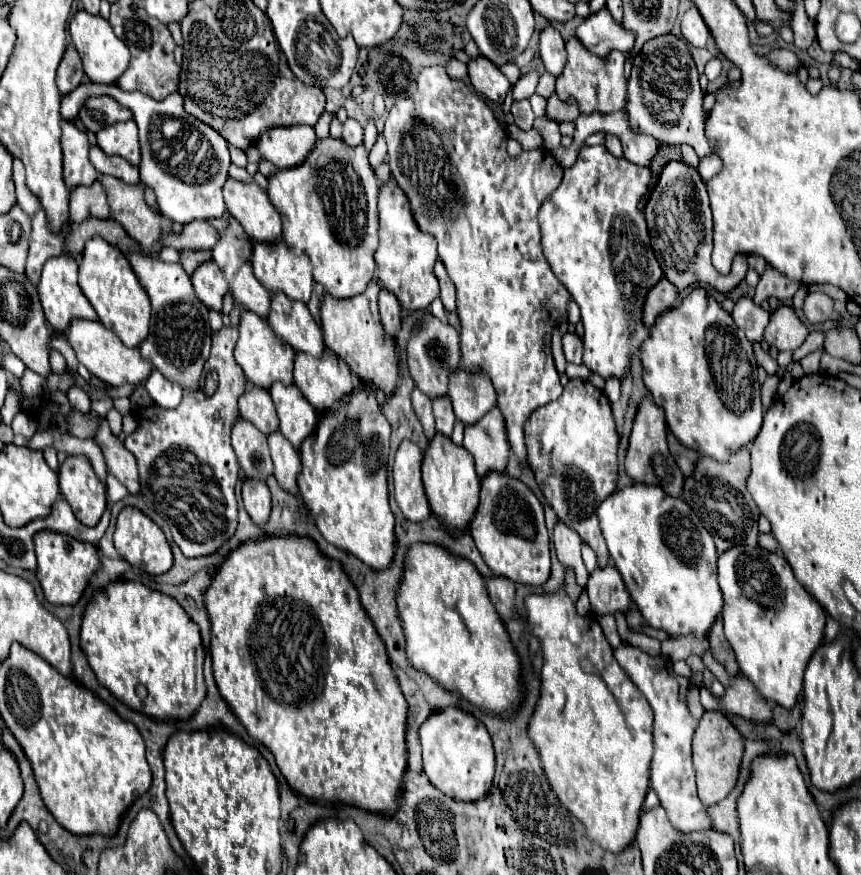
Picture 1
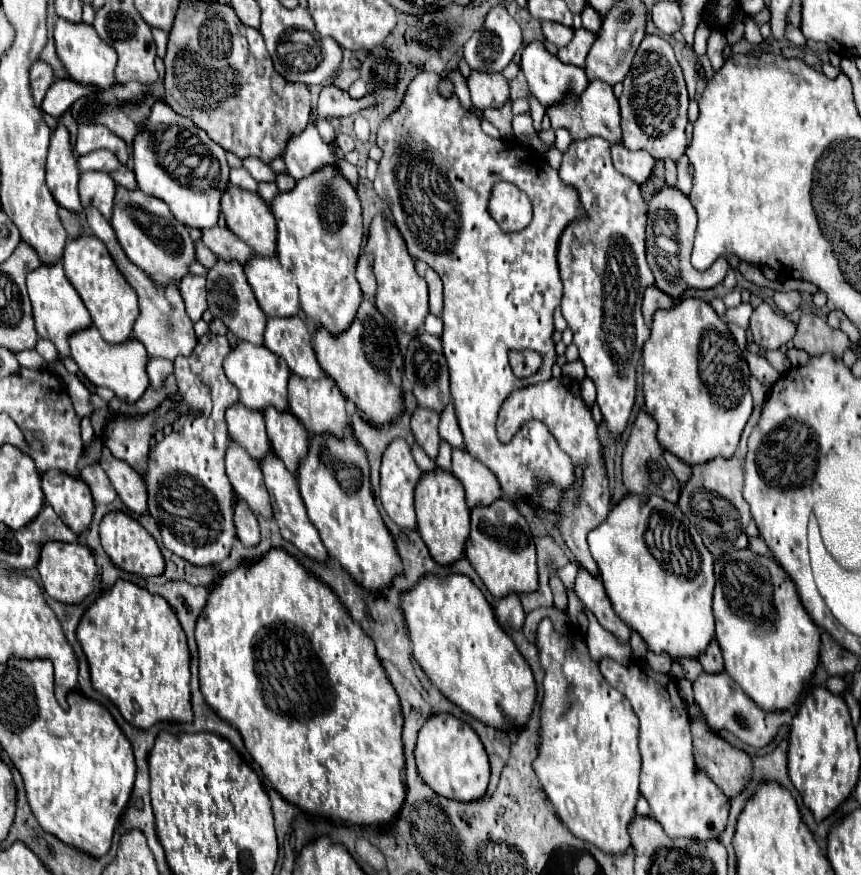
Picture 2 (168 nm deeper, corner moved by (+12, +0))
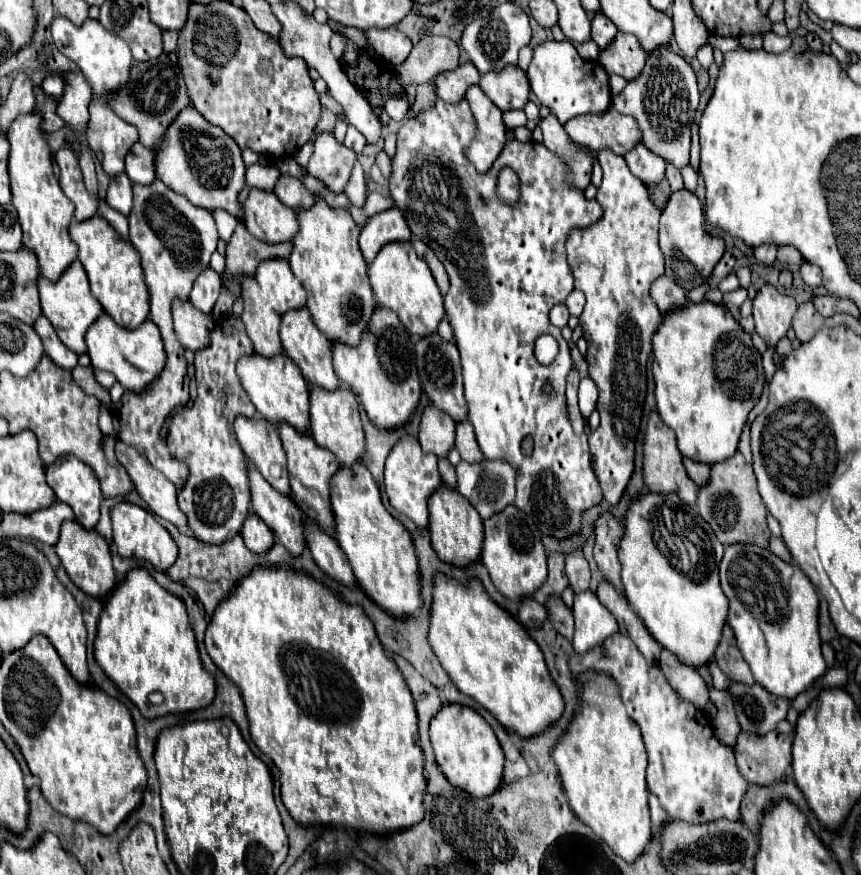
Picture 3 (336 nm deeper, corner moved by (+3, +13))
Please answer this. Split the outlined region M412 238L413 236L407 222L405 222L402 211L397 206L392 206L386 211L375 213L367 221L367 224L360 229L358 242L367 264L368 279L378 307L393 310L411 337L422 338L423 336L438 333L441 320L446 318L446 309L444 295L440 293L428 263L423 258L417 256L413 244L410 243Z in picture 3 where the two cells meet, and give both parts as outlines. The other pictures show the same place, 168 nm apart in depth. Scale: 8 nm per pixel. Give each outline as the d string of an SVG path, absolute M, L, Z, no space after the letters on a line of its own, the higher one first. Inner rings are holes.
M392 206L375 213L360 229L359 246L366 264L372 263L379 250L391 242L410 242L413 236L402 211Z
M412 243L384 245L372 263L367 264L366 271L378 307L393 310L411 337L422 338L438 333L441 320L446 318L444 295L440 293L428 263L417 256Z

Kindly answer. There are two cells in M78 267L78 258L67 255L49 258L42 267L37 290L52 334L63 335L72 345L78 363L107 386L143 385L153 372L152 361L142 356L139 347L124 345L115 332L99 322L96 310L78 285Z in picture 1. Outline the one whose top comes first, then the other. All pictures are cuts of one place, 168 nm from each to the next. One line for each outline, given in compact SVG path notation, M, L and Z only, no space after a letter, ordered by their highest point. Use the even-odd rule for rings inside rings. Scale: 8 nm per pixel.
M61 255L49 258L43 265L37 285L39 298L44 309L47 323L52 334L64 335L72 320L83 319L89 321L99 320L96 310L78 285L78 258Z
M72 320L63 335L76 354L79 364L83 364L90 374L105 382L107 386L123 384L143 385L153 372L150 359L143 357L139 347L127 347L115 332L106 328L99 320Z

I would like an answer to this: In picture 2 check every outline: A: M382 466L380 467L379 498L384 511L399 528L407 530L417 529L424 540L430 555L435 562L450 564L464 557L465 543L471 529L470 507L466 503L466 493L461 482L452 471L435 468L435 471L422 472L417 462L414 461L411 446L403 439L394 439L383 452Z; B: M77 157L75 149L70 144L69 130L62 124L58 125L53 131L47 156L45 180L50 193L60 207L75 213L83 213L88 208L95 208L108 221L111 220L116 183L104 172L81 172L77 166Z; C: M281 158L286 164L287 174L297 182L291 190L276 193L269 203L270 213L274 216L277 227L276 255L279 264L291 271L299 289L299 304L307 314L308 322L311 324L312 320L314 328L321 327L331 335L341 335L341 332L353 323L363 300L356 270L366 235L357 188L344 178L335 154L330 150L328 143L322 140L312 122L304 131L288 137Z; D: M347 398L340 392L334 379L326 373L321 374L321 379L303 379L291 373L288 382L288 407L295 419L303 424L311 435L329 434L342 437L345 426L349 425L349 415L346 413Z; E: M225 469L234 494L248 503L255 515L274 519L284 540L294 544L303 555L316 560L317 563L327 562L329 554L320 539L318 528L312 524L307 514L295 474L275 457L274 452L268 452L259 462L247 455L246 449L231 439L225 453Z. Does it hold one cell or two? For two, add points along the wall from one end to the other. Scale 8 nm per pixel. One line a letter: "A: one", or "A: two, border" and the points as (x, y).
A: two, border (423, 473), (417, 479), (413, 490), (417, 528)
B: two, border (81, 172), (78, 179), (78, 197), (84, 211)
C: two, border (338, 167), (327, 164), (297, 181)
D: one
E: two, border (260, 462), (259, 467), (269, 495), (273, 518)

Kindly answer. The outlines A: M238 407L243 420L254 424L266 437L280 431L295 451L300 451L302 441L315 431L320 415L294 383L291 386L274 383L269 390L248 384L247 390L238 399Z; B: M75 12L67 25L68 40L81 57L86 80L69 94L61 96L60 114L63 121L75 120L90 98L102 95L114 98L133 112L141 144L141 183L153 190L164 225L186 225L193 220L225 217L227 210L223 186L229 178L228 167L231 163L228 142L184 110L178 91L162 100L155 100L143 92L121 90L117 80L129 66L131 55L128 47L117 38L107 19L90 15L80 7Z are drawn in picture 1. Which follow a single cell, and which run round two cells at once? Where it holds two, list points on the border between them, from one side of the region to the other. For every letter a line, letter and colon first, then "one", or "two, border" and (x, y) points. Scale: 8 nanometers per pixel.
A: two, border (269, 390), (278, 418), (279, 430)
B: two, border (86, 80), (97, 83), (116, 83)

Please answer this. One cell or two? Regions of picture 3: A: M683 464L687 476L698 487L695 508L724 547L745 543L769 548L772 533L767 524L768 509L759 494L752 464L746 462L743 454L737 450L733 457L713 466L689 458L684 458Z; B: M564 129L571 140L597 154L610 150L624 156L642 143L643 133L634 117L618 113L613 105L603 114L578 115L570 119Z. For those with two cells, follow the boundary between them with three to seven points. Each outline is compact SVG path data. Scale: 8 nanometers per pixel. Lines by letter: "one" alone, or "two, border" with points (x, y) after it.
A: two, border (711, 466), (710, 478), (706, 484), (698, 488)
B: one

